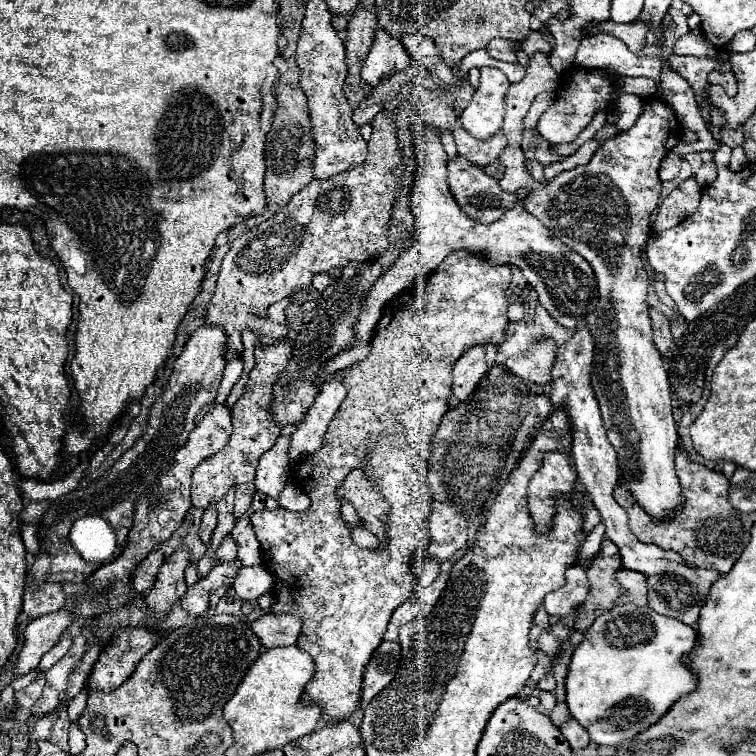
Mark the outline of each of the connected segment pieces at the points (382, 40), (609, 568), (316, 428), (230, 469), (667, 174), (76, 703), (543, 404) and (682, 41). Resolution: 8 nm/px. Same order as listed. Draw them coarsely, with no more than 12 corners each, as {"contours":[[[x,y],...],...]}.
{"contours":[[[378,30],[362,78],[378,86],[410,66],[400,40]],[[604,538],[586,570],[590,592],[576,610],[578,632],[620,598],[620,552]],[[336,372],[320,386],[316,402],[292,434],[290,466],[324,444],[324,432],[346,396]],[[256,346],[256,366],[232,408],[228,444],[192,476],[206,508],[250,482],[280,436],[272,386],[292,346]],[[674,152],[662,160],[660,180],[674,180],[680,174],[682,158]],[[84,690],[70,702],[70,722],[78,722],[88,694]],[[548,396],[534,398],[536,422],[542,424],[552,412]],[[690,30],[676,40],[678,56],[710,56],[718,50],[700,32]]]}

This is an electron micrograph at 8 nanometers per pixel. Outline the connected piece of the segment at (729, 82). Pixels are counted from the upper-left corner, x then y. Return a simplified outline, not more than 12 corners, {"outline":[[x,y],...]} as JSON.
{"outline":[[730,64],[708,76],[710,84],[720,84],[728,94],[736,94],[736,78]]}

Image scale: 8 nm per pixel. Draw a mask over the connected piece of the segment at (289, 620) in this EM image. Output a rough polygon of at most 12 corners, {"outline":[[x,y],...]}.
{"outline":[[266,614],[252,624],[264,648],[296,644],[302,620]]}

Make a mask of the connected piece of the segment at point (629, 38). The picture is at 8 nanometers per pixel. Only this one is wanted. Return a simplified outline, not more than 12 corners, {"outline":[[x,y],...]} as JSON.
{"outline":[[648,22],[600,24],[594,34],[620,38],[630,52],[642,56]]}

